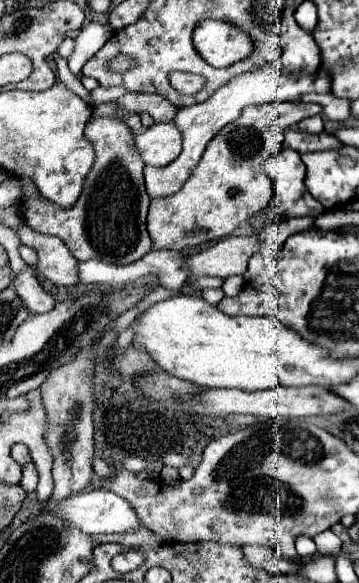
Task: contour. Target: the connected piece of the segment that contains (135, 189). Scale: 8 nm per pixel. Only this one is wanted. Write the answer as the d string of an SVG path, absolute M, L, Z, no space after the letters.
M113 117L91 119L85 127L85 139L95 149L95 163L87 173L77 203L73 207L59 207L43 199L31 179L21 179L23 201L19 211L33 231L59 237L77 261L99 259L113 265L133 263L153 247L145 225L151 201L143 181L145 163L137 153L133 133L125 121Z

